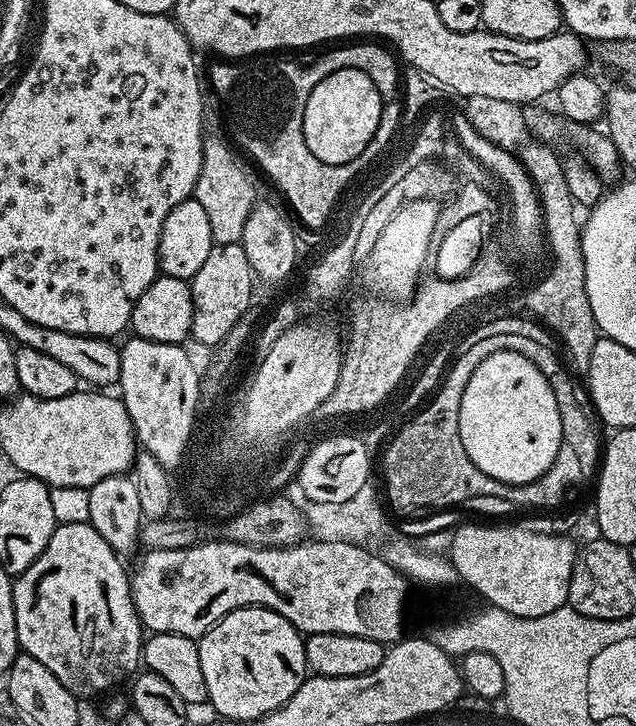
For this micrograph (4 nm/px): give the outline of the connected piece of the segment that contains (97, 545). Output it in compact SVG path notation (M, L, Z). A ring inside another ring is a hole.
M57 523L46 550L42 550L40 557L25 572L15 577L12 586L19 647L27 655L38 658L38 662L42 662L62 686L81 697L104 692L119 680L127 681L142 664L141 620L133 604L129 575L124 574L120 560L106 538L102 538L91 524Z

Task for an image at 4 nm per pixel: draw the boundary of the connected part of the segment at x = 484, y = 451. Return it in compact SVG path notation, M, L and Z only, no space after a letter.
M501 350L490 354L490 358L483 360L478 366L478 370L474 370L474 374L470 374L470 382L466 382L466 394L462 394L462 410L458 414L458 426L460 427L462 446L478 470L484 471L494 480L500 480L502 483L508 484L524 484L538 479L554 462L563 441L562 422L560 421L560 411L558 410L558 402L556 401L554 390L550 386L548 379L540 373L538 366L534 366L534 362L527 360L518 350Z

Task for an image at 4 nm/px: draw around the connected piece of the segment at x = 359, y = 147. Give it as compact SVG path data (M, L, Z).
M342 69L330 74L314 86L306 102L304 132L310 153L328 164L348 163L358 158L378 130L384 105L374 82L362 70Z

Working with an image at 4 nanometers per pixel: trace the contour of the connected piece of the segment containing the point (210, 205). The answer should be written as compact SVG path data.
M210 138L205 141L204 167L200 171L193 197L206 210L215 245L228 245L241 241L246 218L255 208L258 197L256 197L256 188L250 182L241 162L233 150L220 140Z

